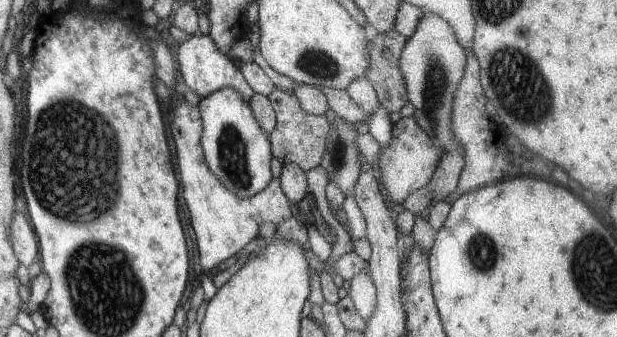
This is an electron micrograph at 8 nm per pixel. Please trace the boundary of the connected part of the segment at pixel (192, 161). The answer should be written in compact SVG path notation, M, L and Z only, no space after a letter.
M171 98L170 133L174 139L176 149L176 165L180 173L182 183L182 197L188 207L192 229L196 237L198 247L200 271L211 273L218 263L232 257L235 253L243 251L247 247L254 246L258 242L257 229L262 222L280 225L290 217L289 199L282 193L280 180L271 178L268 185L248 199L238 199L224 187L210 173L210 169L204 161L204 155L200 147L200 134L202 123L198 107L186 101L176 101Z

